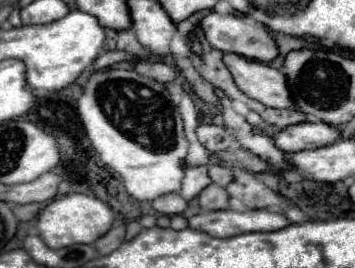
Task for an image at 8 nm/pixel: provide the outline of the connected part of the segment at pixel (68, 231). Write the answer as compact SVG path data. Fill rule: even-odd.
M68 193L62 197L56 197L52 203L48 203L42 213L38 215L36 227L42 237L42 241L50 249L62 249L66 245L78 245L78 243L94 243L98 237L102 237L114 223L112 209L86 193Z

